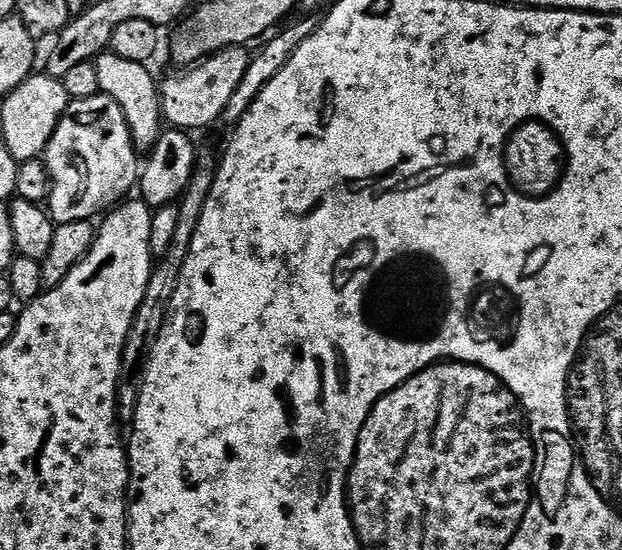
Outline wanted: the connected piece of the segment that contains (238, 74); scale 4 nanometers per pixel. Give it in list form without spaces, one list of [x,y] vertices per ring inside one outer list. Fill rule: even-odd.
[[[244,46],[224,48],[181,71],[184,72],[181,76],[163,81],[160,84],[160,109],[164,111],[165,121],[176,130],[208,128],[212,123],[216,124],[247,72],[250,61],[248,51]]]

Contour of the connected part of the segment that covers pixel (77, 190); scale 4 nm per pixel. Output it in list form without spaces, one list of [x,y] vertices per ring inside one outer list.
[[[103,94],[69,103],[50,138],[48,150],[42,159],[47,164],[48,173],[52,179],[52,190],[48,194],[46,208],[56,224],[92,220],[96,215],[99,217],[117,207],[129,195],[127,192],[137,187],[138,173],[142,168],[132,141],[130,126],[126,126],[126,118],[122,114],[122,106],[118,106],[114,98]]]

